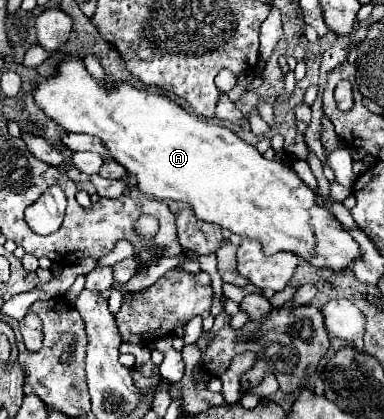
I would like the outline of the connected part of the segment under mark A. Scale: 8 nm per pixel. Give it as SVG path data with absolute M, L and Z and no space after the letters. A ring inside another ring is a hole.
M67 56L61 62L61 68L55 78L47 78L37 84L37 88L33 90L33 98L35 104L47 116L53 116L53 120L57 120L67 132L81 132L101 138L109 148L113 160L125 166L125 170L137 180L141 192L153 196L155 200L169 198L189 204L199 220L227 228L233 234L259 240L267 256L277 252L293 252L315 268L329 268L335 272L345 272L353 268L355 260L363 256L355 238L325 206L317 202L315 190L309 188L293 172L293 168L277 160L265 160L255 146L243 142L229 128L205 122L185 112L167 96L141 92L125 82L117 84L109 92L91 78L79 58Z

